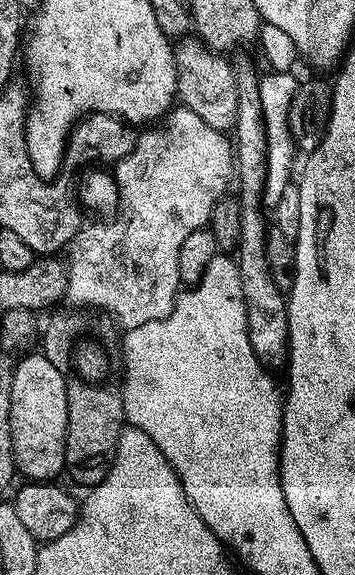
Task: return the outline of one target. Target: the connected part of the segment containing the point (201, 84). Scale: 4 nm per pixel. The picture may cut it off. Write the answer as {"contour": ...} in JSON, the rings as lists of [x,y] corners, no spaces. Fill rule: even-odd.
{"contour":[[[183,38],[174,45],[175,69],[179,75],[177,96],[180,101],[213,130],[227,134],[235,128],[238,120],[237,72],[226,64],[224,57],[212,52],[198,38]],[[230,130],[230,131],[229,131]]]}

